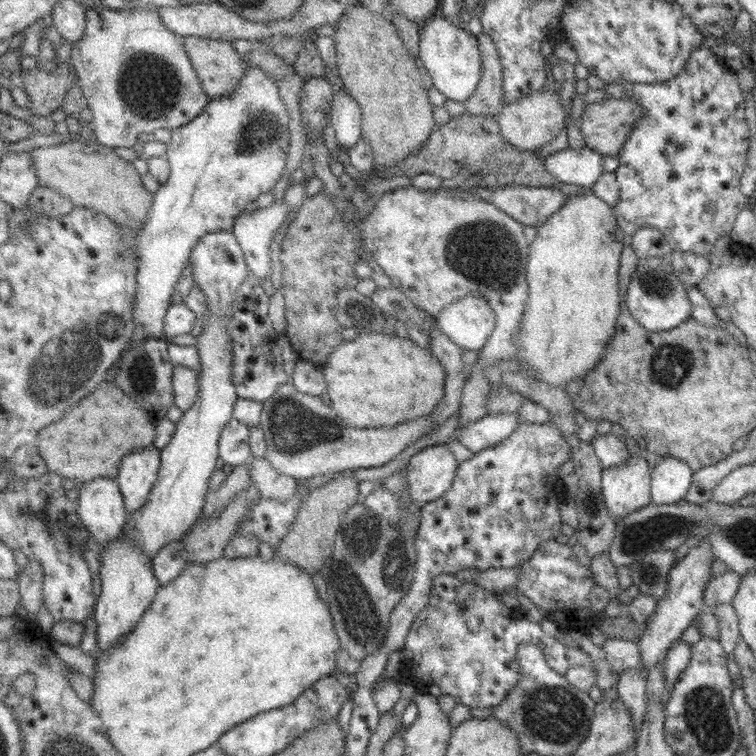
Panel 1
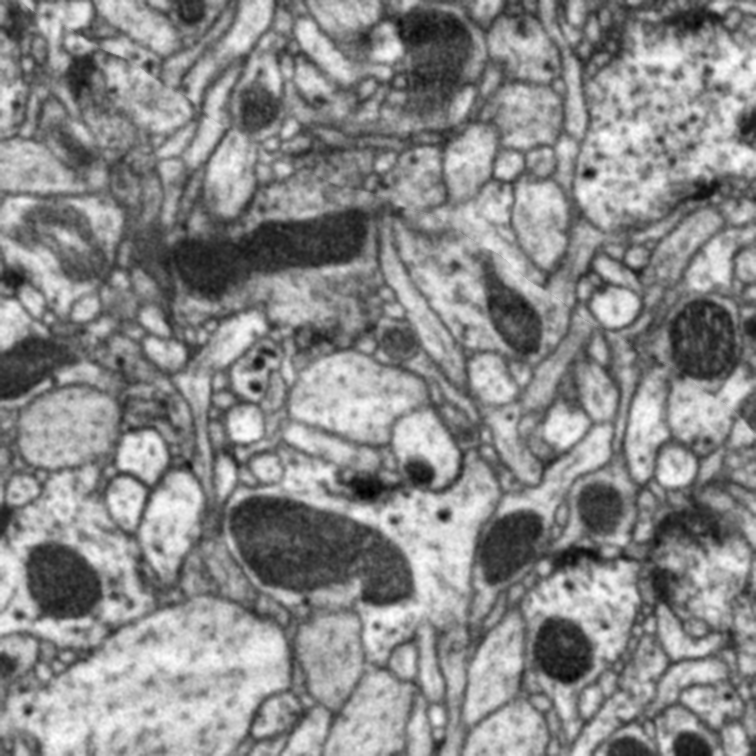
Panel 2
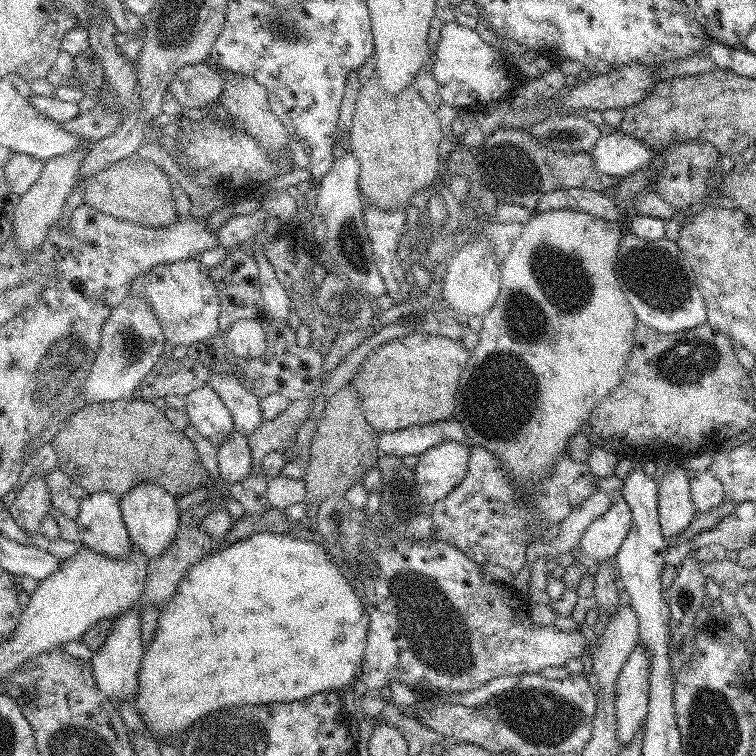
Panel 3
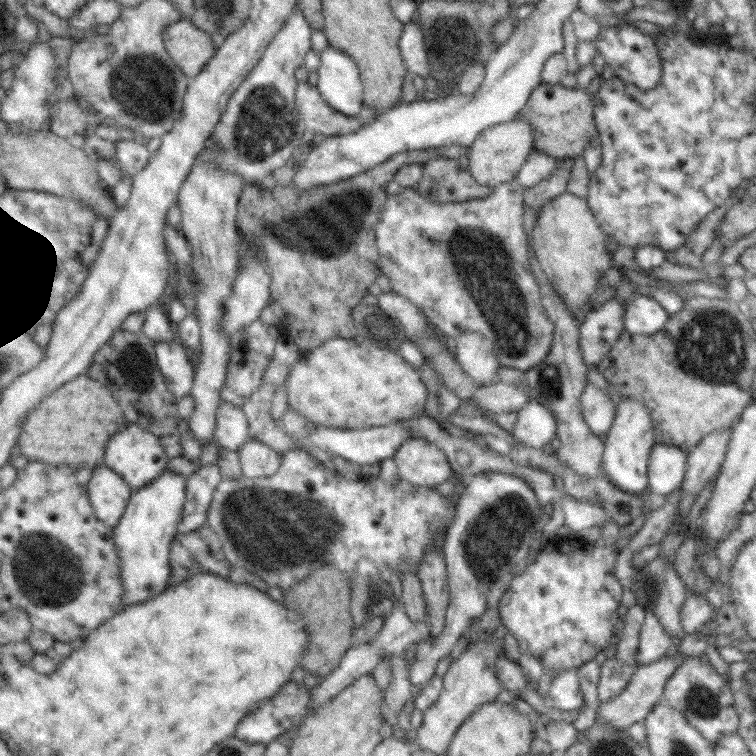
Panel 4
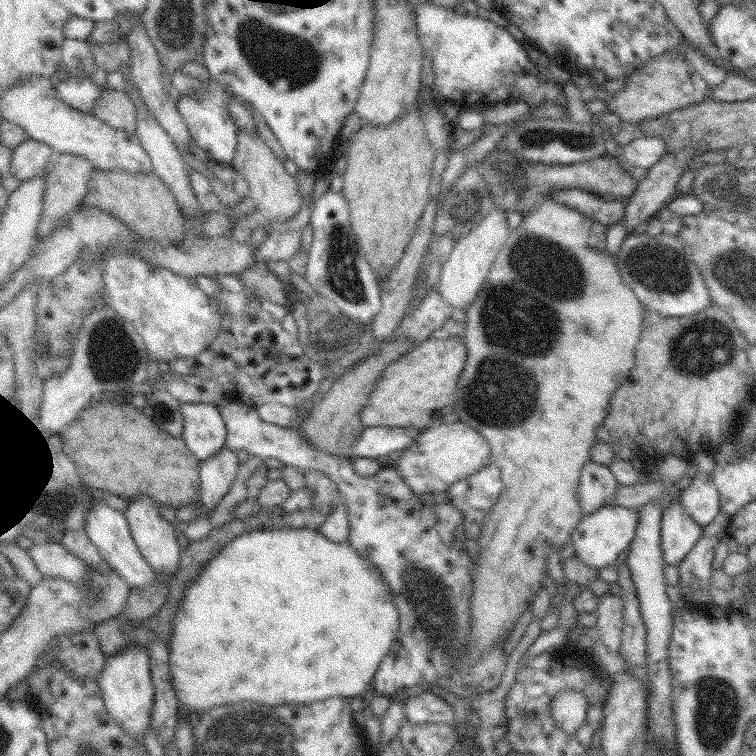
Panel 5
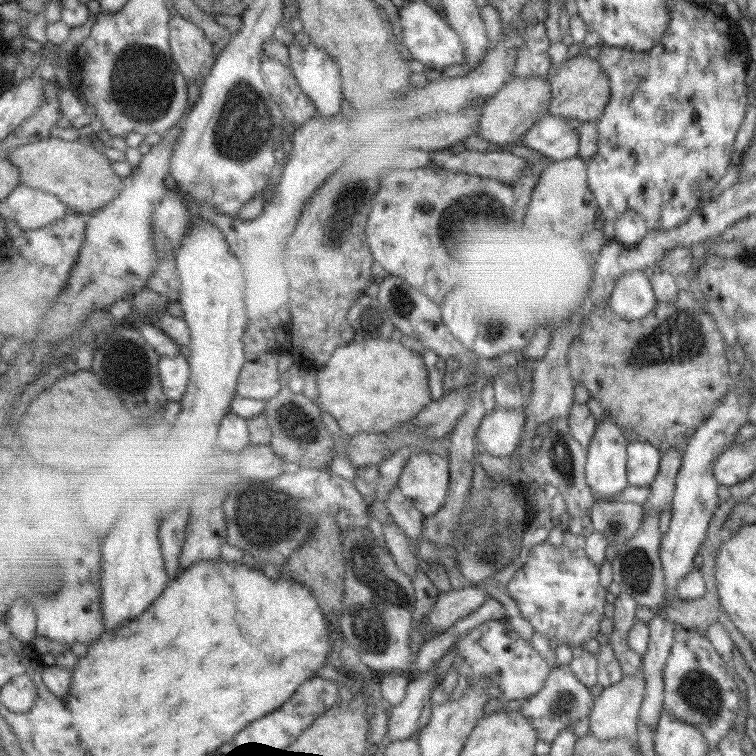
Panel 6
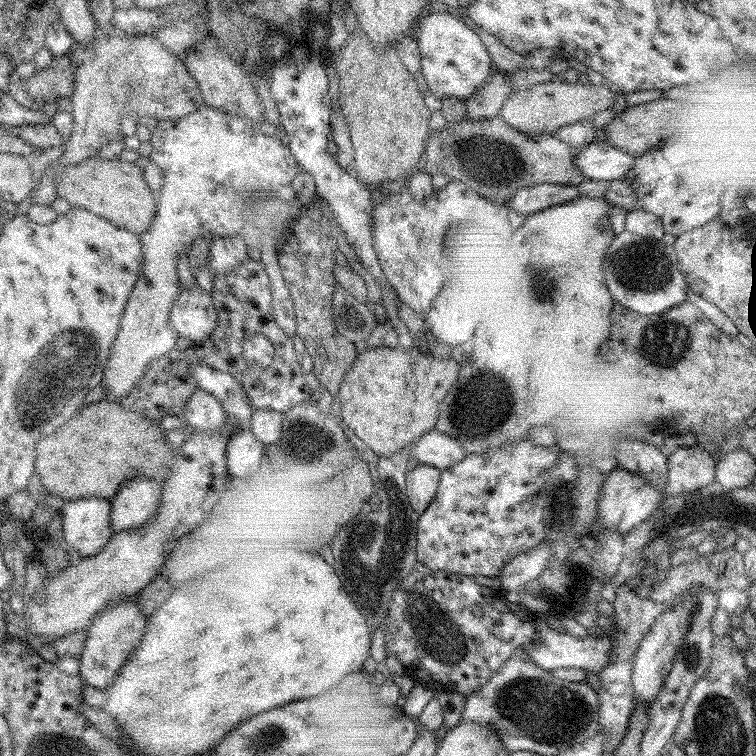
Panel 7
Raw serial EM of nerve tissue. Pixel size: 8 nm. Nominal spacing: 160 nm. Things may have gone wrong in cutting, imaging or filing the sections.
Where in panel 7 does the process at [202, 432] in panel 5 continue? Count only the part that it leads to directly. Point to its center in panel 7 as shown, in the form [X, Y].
[206, 414]

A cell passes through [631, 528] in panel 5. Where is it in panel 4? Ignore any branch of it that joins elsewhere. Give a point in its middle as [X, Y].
[627, 447]

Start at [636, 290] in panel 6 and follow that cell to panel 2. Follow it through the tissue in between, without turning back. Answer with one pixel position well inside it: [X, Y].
[614, 307]

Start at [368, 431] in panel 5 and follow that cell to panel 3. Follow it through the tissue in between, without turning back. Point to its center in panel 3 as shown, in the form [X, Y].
[413, 441]

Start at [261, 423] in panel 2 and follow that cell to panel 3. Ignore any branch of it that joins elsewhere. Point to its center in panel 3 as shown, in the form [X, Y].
[236, 457]

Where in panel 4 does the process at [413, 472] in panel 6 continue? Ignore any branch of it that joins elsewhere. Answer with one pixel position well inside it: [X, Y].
[417, 461]

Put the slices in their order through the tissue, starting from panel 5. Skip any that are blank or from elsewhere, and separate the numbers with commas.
5, 3, 7, 1, 6, 4, 2

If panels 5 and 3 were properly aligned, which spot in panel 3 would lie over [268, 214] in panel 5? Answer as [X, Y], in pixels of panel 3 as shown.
[271, 177]

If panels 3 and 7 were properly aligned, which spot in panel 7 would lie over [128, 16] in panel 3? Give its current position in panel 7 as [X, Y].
[112, 19]

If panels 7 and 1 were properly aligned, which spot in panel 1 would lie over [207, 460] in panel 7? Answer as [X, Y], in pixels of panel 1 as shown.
[198, 449]

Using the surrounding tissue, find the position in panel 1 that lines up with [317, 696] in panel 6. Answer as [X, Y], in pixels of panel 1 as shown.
[310, 695]

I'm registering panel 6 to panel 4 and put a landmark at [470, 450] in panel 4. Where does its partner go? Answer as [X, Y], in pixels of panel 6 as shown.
[464, 458]

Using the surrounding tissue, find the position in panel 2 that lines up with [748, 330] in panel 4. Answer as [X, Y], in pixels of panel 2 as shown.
[734, 321]

